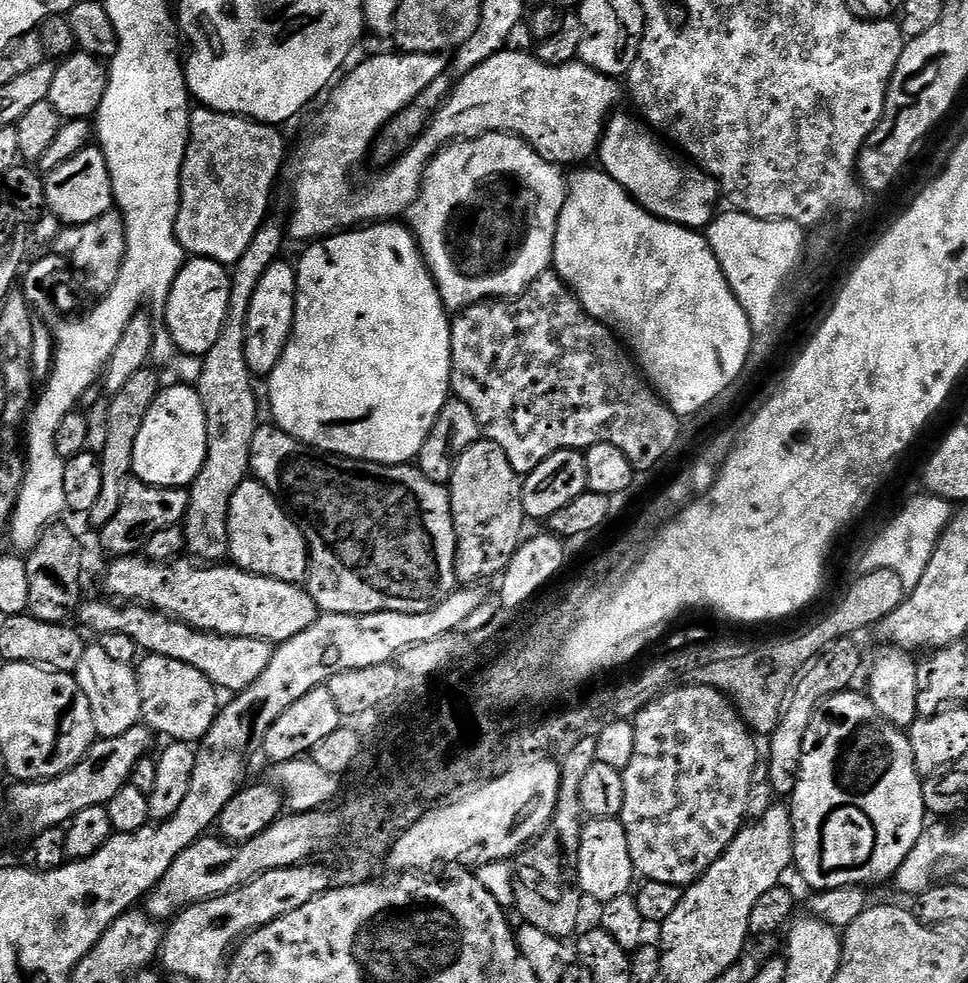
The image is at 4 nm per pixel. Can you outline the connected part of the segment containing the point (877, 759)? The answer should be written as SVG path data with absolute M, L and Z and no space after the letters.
M849 690L846 692L836 692L832 696L827 696L825 700L816 708L814 718L810 718L810 726L806 730L806 738L802 742L802 766L798 770L798 782L794 786L790 797L790 811L792 813L792 862L795 871L800 871L800 876L806 883L816 892L829 892L830 890L838 890L842 886L869 886L868 884L880 884L883 880L891 881L895 877L896 871L902 866L902 862L906 861L906 856L910 854L918 842L919 836L923 833L926 825L926 809L924 807L924 799L922 798L922 786L924 785L920 771L914 766L914 750L910 750L910 742L908 741L907 731L903 728L896 728L890 722L886 722L882 718L882 714L878 714L878 710L874 710L874 702L870 702L870 698L863 691Z

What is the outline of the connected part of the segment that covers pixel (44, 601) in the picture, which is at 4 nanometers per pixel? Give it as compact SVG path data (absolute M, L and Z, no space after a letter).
M57 522L48 525L40 541L26 556L26 574L30 574L30 602L28 612L34 618L51 624L65 623L69 618L68 608L75 609L81 603L80 560L76 557L76 536L64 525Z

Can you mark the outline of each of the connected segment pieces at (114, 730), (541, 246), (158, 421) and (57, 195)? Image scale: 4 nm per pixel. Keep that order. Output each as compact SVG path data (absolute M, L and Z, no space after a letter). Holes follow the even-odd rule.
M92 642L85 647L74 675L82 694L90 698L90 714L94 714L97 737L114 738L141 723L142 696L138 694L138 678L133 665L108 657L99 643Z
M487 132L484 136L475 136L472 140L458 140L443 148L428 164L424 172L424 181L420 184L420 196L406 212L406 224L412 235L420 243L420 253L432 271L434 282L440 291L440 297L449 313L463 312L471 304L478 304L493 298L515 298L528 289L543 272L553 267L552 255L556 241L556 227L562 206L568 197L566 176L557 165L546 162L531 148L526 141L510 132ZM488 172L516 172L532 192L536 192L536 208L532 208L532 232L528 232L528 244L524 244L524 252L520 252L520 260L508 268L508 272L500 272L500 276L488 276L488 280L464 280L464 276L456 276L456 268L452 268L452 260L448 260L448 248L444 248L444 220L448 220L448 212L460 204L460 200L468 200L472 196L472 188L476 188L476 180L484 180Z
M176 382L173 388L165 387L142 422L142 430L134 441L132 476L159 488L188 488L206 462L206 410L195 387Z
M89 146L62 162L53 172L47 173L44 182L44 198L47 211L59 218L61 225L79 226L102 218L102 214L113 211L112 179L106 166L106 158L99 147Z

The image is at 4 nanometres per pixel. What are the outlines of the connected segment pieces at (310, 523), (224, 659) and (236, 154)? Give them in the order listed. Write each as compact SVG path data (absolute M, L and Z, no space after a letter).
M261 423L254 434L254 442L250 442L250 472L261 484L265 484L284 505L285 512L292 517L294 523L302 530L304 540L308 543L308 578L306 587L310 598L314 598L317 609L321 613L334 614L374 614L375 612L405 612L420 614L440 603L445 596L456 591L456 535L452 521L452 507L445 489L441 485L430 482L415 467L408 464L375 464L365 460L351 460L345 456L335 456L332 452L319 452L309 444L303 444L290 434L276 427L275 423Z
M111 599L88 600L79 605L80 620L93 634L126 634L134 638L137 649L153 656L175 658L178 662L186 662L186 666L194 666L206 674L206 678L216 689L228 691L228 694L244 692L270 666L270 658L274 645L262 638L238 638L237 636L219 636L213 632L203 632L183 624L158 612L155 608L145 608L142 604L131 602L113 602Z
M196 106L191 109L188 118L188 145L180 171L180 205L176 215L176 241L184 248L185 253L192 256L205 256L216 260L225 266L234 266L246 254L246 246L254 242L254 234L263 226L266 217L269 215L268 203L272 200L272 187L280 176L280 167L285 167L286 152L284 156L284 140L280 137L281 129L271 124L261 124L258 120L250 120L247 116L234 116L231 112L215 112L213 108Z

